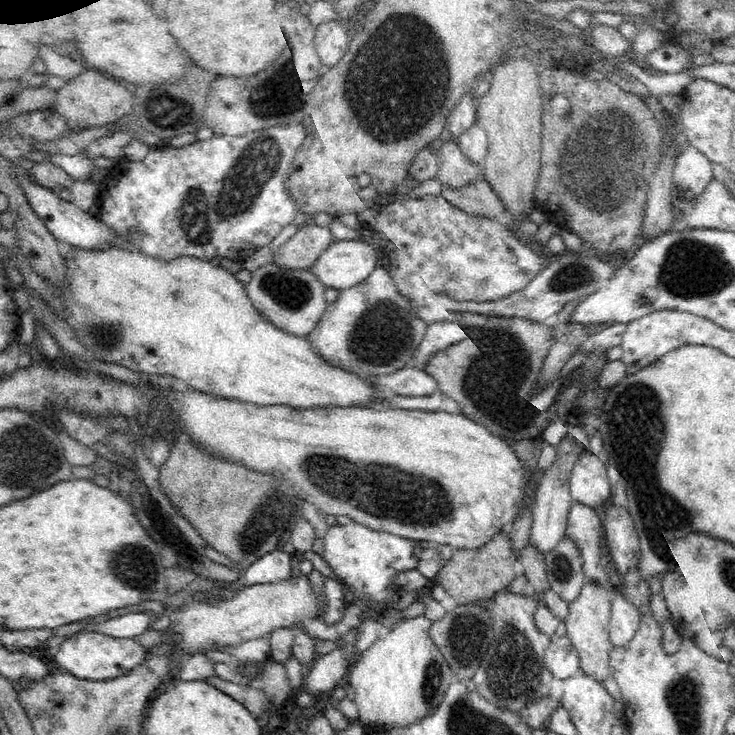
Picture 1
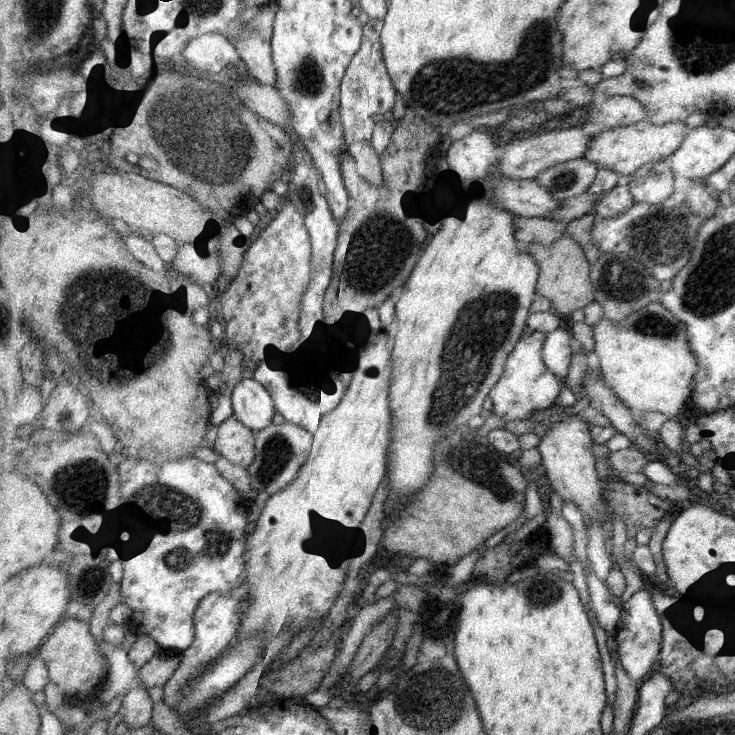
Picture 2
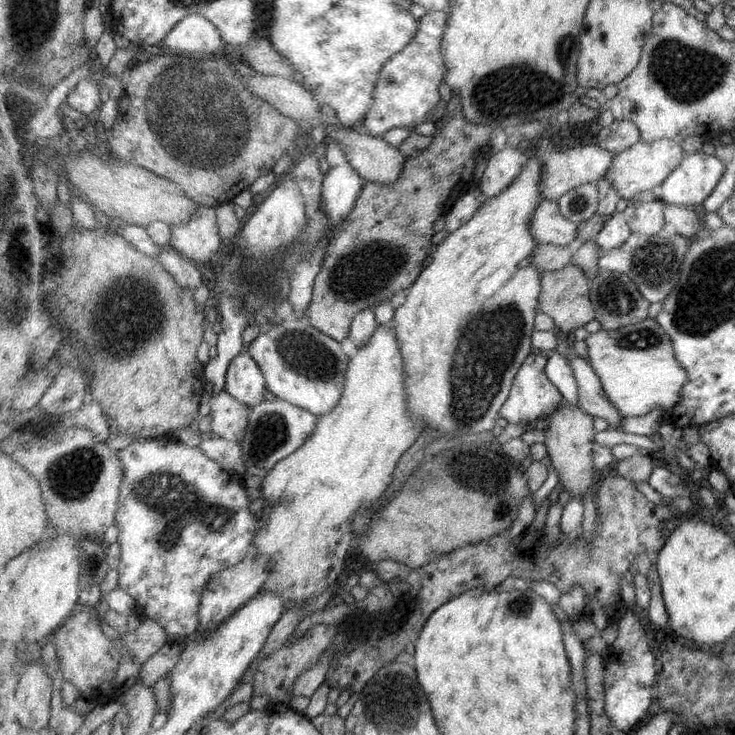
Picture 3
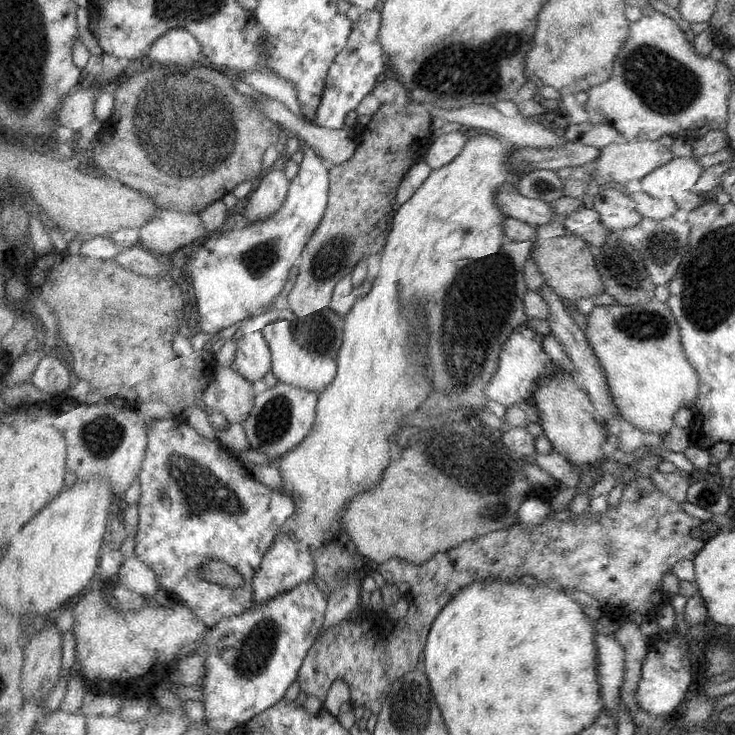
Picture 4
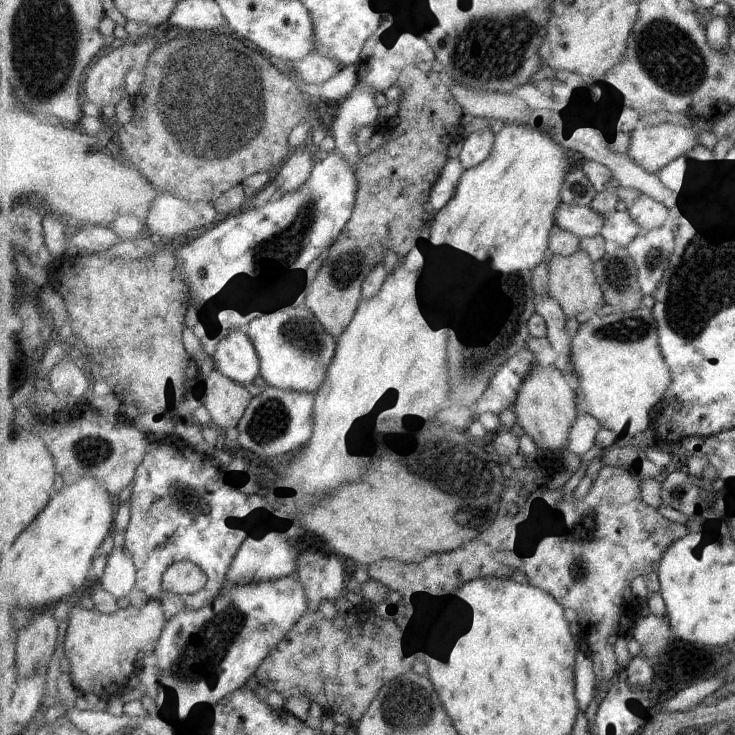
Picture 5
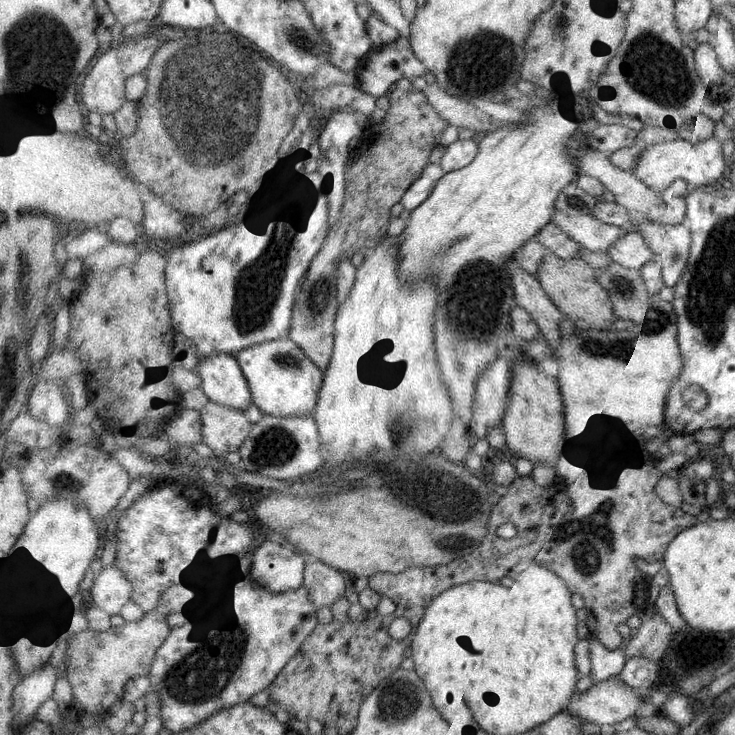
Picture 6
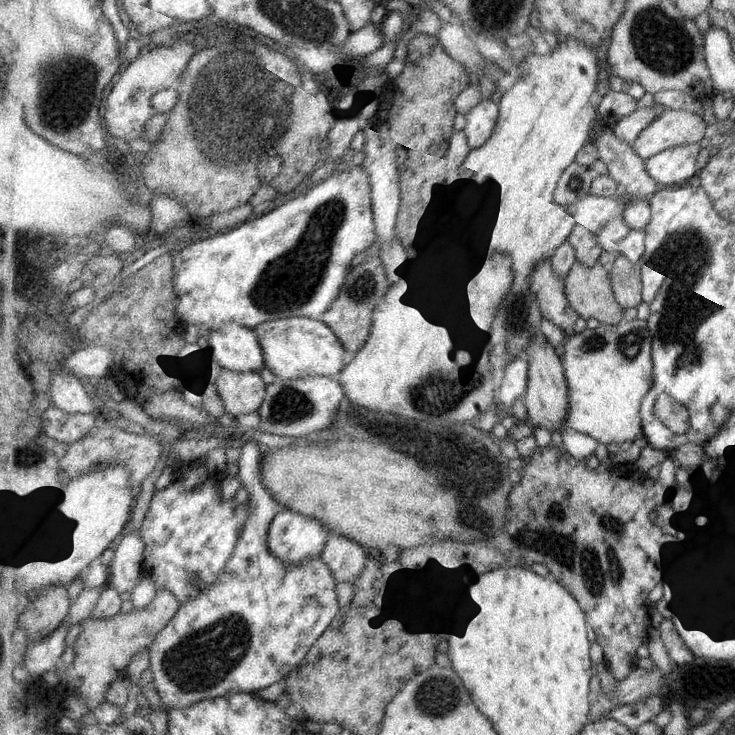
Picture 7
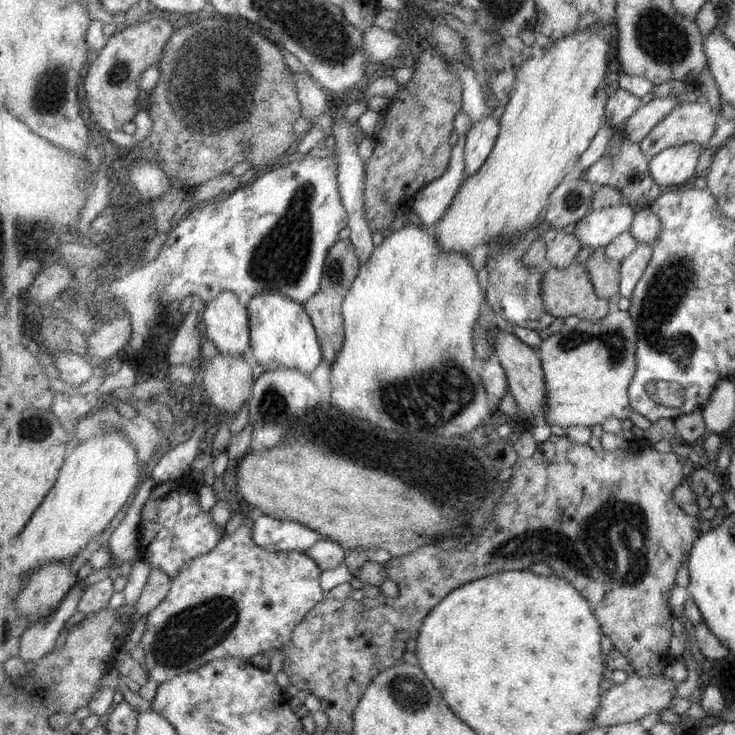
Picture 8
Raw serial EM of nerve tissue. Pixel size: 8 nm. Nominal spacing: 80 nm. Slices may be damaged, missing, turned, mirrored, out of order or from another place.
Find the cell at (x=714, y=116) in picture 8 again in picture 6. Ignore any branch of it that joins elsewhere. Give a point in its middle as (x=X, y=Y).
(x=663, y=162)

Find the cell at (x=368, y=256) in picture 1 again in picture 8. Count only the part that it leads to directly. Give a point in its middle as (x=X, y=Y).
(x=225, y=320)

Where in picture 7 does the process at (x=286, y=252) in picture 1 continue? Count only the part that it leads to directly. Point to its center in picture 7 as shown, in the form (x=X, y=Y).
(x=244, y=391)

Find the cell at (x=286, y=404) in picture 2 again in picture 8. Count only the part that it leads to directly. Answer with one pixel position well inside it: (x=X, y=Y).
(x=280, y=332)

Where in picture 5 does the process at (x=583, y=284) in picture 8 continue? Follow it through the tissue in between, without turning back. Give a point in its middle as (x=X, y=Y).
(x=572, y=279)

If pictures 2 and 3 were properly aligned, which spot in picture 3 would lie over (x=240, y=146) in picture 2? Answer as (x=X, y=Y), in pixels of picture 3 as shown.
(x=231, y=130)

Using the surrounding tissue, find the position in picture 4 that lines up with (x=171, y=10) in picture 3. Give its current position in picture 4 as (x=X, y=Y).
(x=156, y=28)

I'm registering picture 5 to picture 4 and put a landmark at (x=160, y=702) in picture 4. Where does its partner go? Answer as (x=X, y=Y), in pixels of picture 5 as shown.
(x=128, y=701)

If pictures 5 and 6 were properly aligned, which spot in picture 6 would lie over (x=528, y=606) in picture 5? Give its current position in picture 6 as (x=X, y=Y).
(x=531, y=587)

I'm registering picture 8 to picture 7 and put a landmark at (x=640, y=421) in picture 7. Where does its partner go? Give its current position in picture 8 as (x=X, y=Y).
(x=636, y=401)

